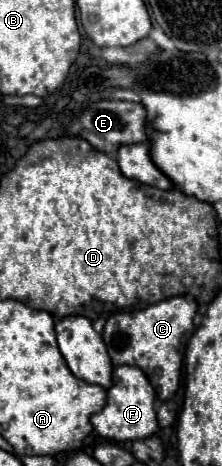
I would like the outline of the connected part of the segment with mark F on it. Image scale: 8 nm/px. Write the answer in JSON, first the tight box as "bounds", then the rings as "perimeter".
{"bounds":[92,367,158,441],"perimeter":[[[116,367],[114,369],[114,385],[108,389],[108,403],[106,407],[92,415],[92,425],[94,431],[106,439],[106,441],[138,441],[138,439],[148,439],[158,433],[158,421],[156,421],[156,411],[154,411],[154,399],[156,393],[152,385],[148,383],[146,375],[138,367]]]}

